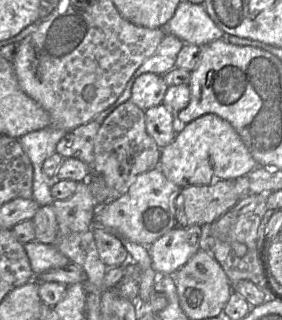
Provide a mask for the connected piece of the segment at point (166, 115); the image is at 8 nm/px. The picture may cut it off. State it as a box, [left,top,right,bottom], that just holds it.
[145,103,176,148]

